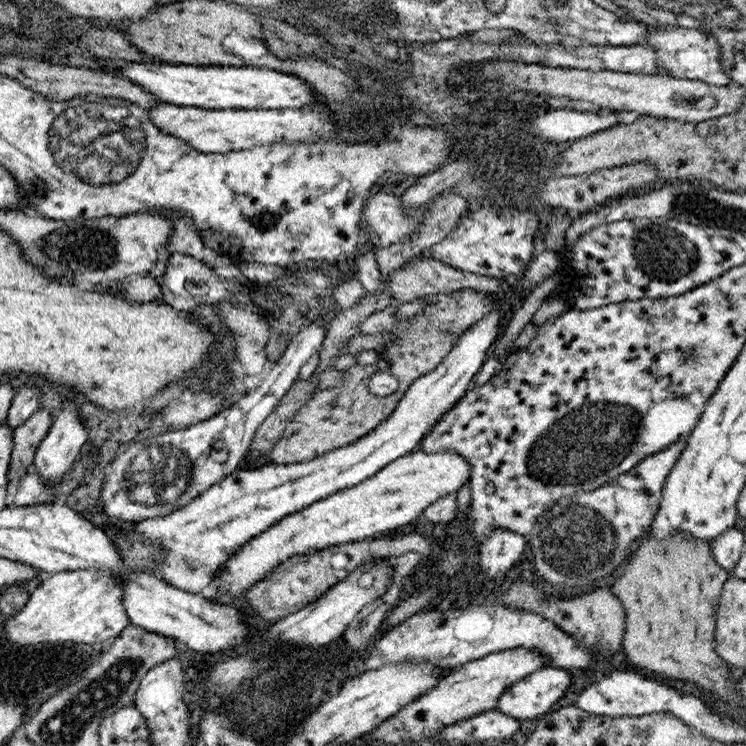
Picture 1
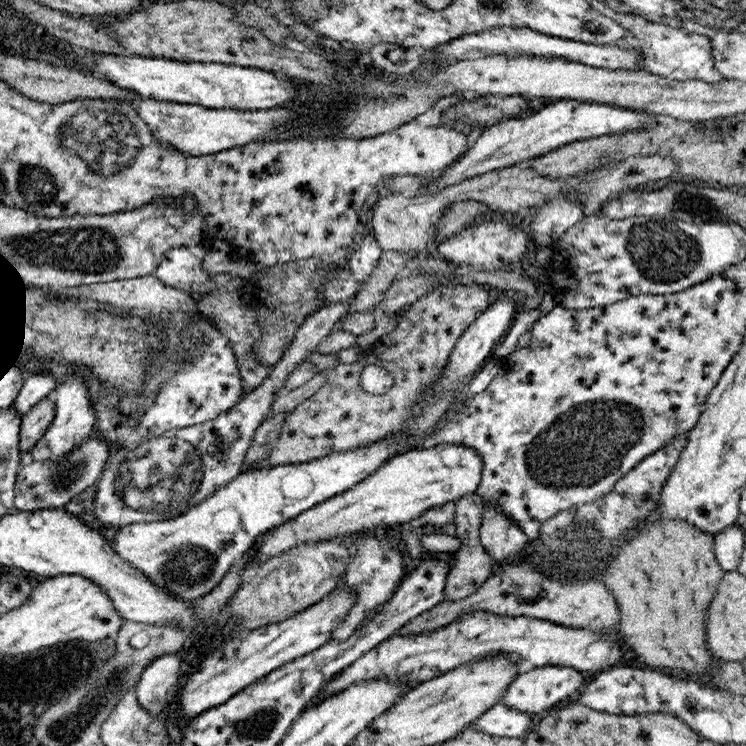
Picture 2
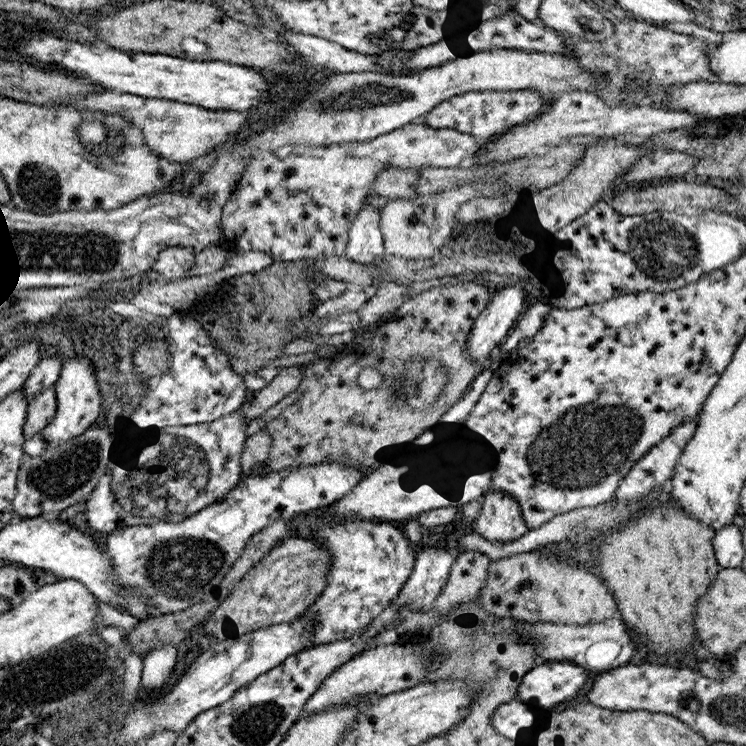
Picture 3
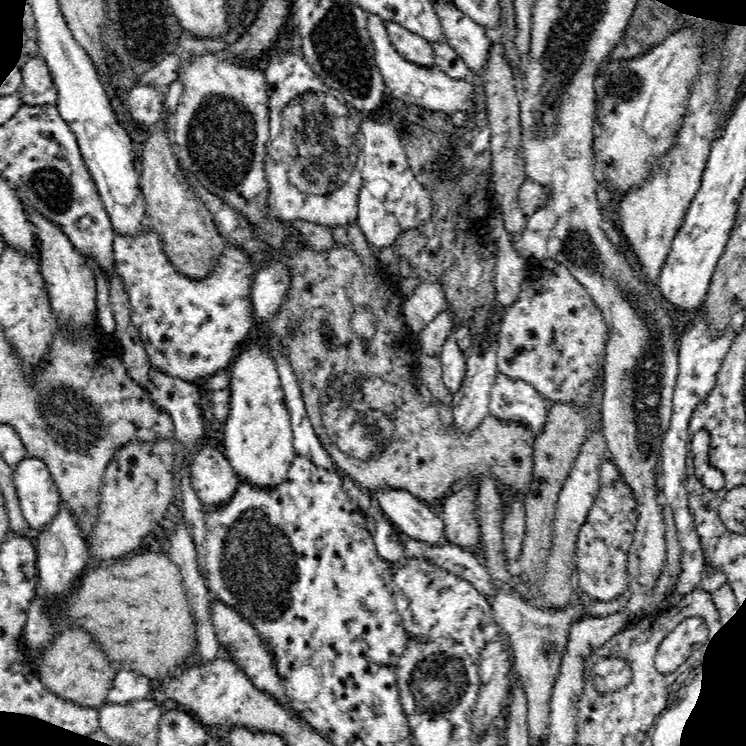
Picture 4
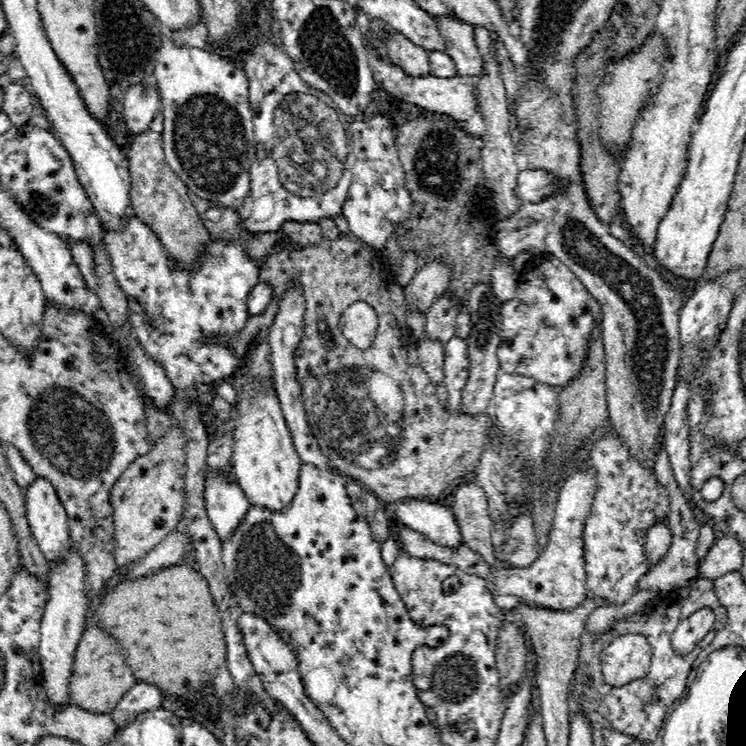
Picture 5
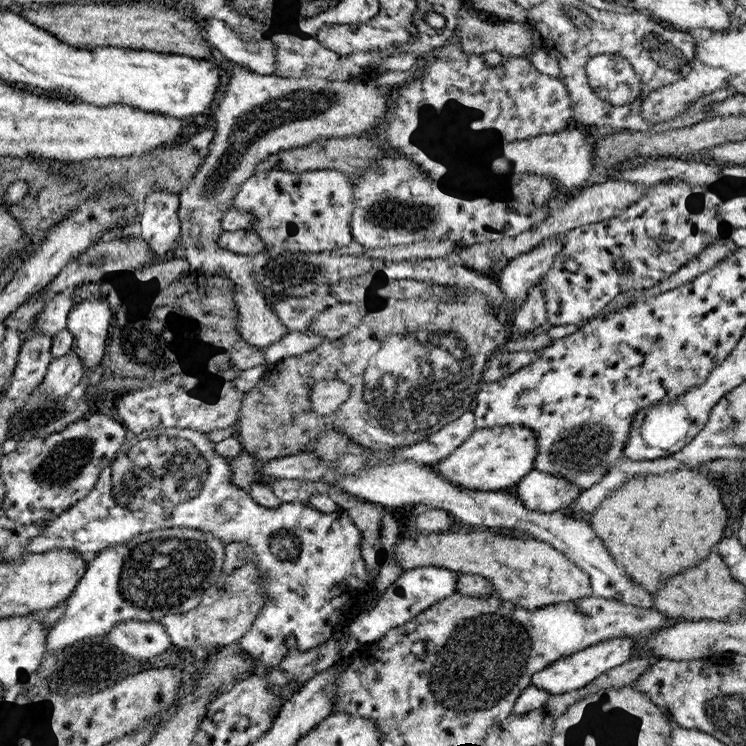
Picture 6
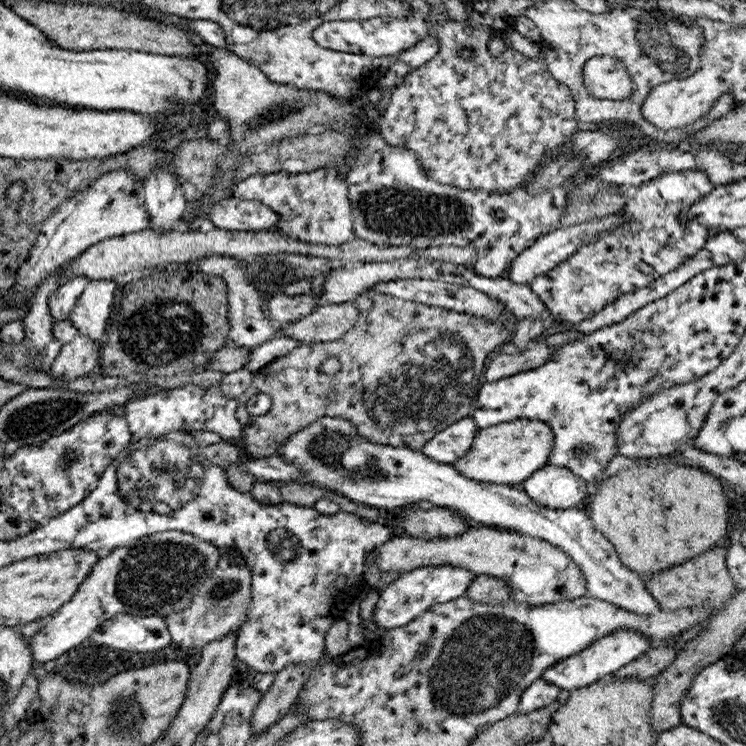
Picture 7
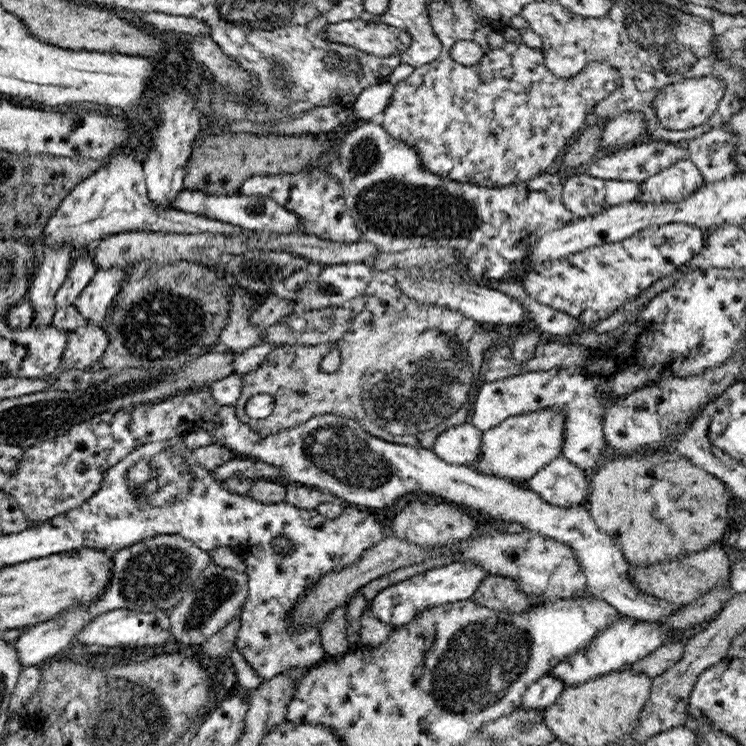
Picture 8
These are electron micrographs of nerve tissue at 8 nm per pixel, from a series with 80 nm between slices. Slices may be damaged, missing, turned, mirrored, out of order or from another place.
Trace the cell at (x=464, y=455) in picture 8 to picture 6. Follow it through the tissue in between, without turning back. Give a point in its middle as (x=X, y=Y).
(x=434, y=447)

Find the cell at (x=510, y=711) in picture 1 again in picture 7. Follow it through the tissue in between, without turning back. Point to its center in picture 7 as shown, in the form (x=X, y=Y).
(x=605, y=656)

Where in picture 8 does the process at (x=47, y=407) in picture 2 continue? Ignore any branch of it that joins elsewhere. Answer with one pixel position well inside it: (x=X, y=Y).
(x=84, y=347)

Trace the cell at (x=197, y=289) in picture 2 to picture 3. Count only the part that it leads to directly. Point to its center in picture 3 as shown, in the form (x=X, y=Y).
(x=173, y=264)

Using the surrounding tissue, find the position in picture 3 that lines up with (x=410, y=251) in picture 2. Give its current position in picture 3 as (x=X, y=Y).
(x=410, y=251)

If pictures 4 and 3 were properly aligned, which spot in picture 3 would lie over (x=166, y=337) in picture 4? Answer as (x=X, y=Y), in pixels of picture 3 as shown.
(x=380, y=583)

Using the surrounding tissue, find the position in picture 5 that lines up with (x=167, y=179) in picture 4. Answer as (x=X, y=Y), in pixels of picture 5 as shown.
(x=158, y=190)

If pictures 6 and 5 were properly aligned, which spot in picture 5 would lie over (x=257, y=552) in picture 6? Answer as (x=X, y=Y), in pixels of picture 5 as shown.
(x=214, y=231)

